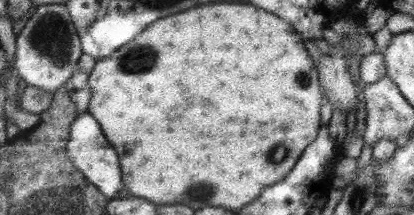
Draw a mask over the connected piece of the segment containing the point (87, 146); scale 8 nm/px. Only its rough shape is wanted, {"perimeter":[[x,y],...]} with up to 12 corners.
{"perimeter":[[78,113],[66,150],[109,199],[125,198],[118,157],[90,113]]}

